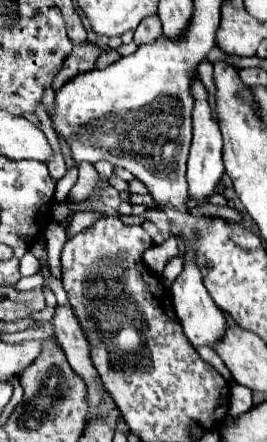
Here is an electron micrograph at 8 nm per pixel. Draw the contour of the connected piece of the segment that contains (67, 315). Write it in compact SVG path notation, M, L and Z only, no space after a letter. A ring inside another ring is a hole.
M69 303L55 307L51 325L55 329L55 341L65 351L69 365L87 381L91 415L97 415L97 405L101 405L101 397L105 389L101 385L101 377L97 377L97 371L93 369L91 357L89 357L89 343L85 341L85 335L81 333L79 321L73 315Z

